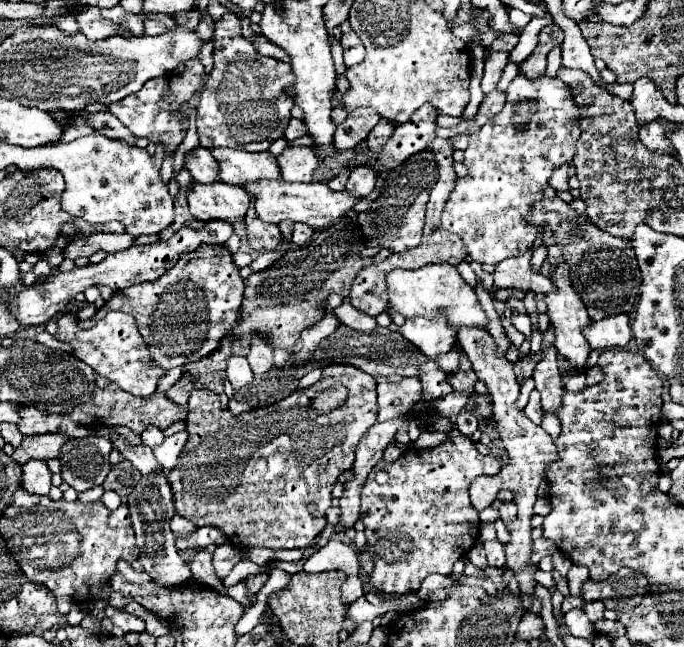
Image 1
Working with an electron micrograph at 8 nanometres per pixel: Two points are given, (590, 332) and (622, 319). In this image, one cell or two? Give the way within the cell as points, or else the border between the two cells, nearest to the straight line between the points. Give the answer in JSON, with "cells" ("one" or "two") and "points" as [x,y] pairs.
{"cells":"one","points":[[608,331]]}

